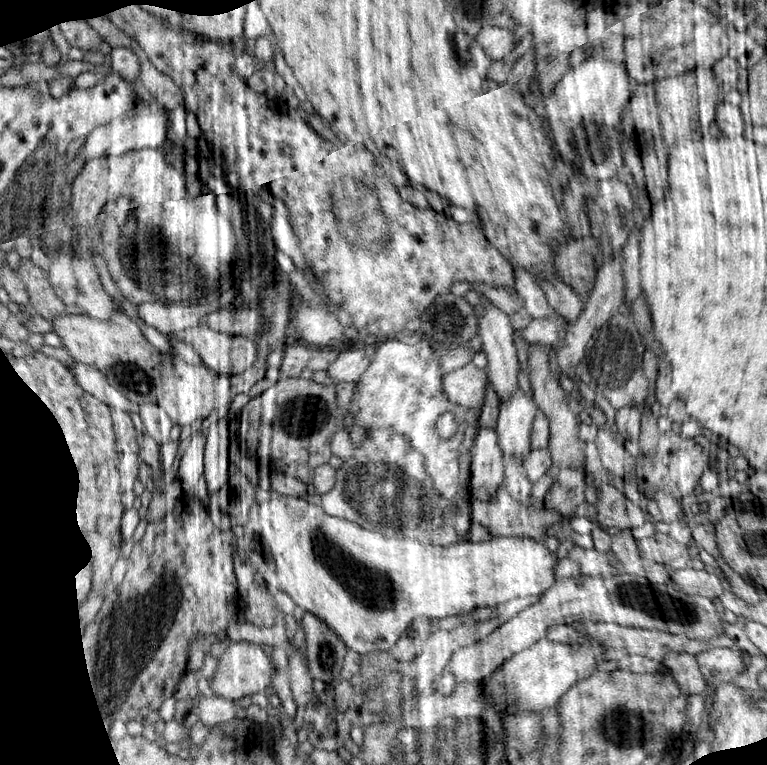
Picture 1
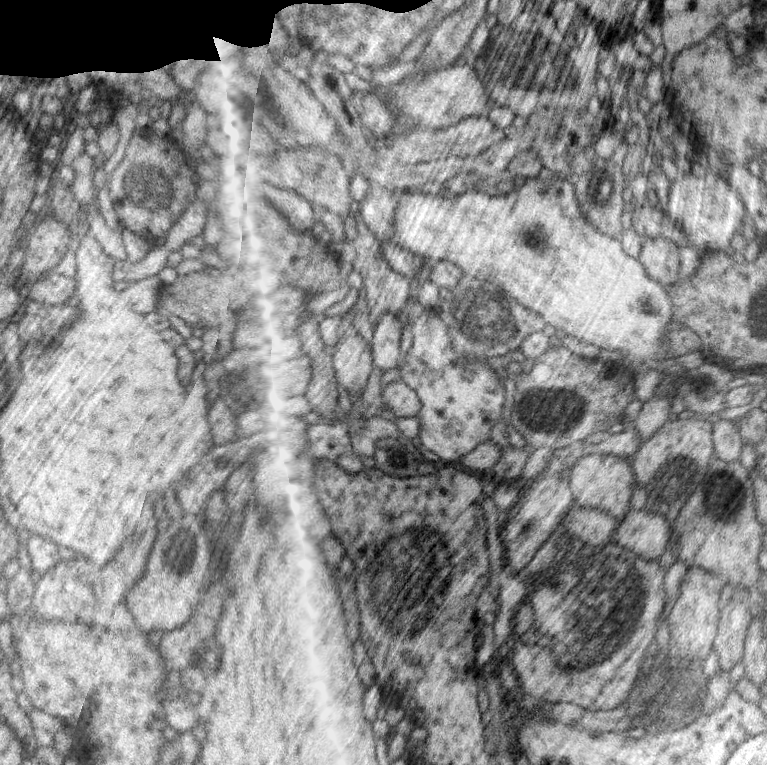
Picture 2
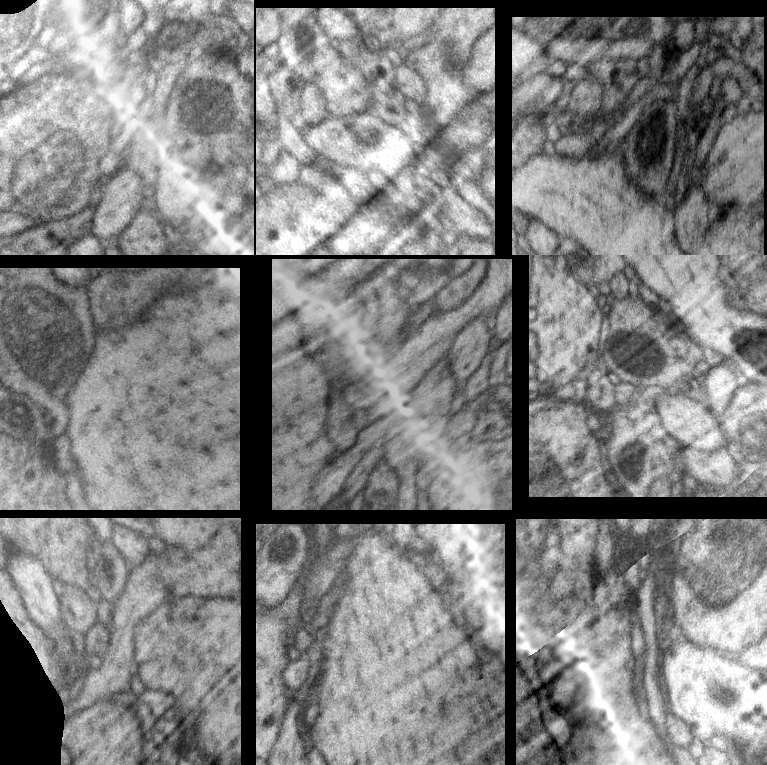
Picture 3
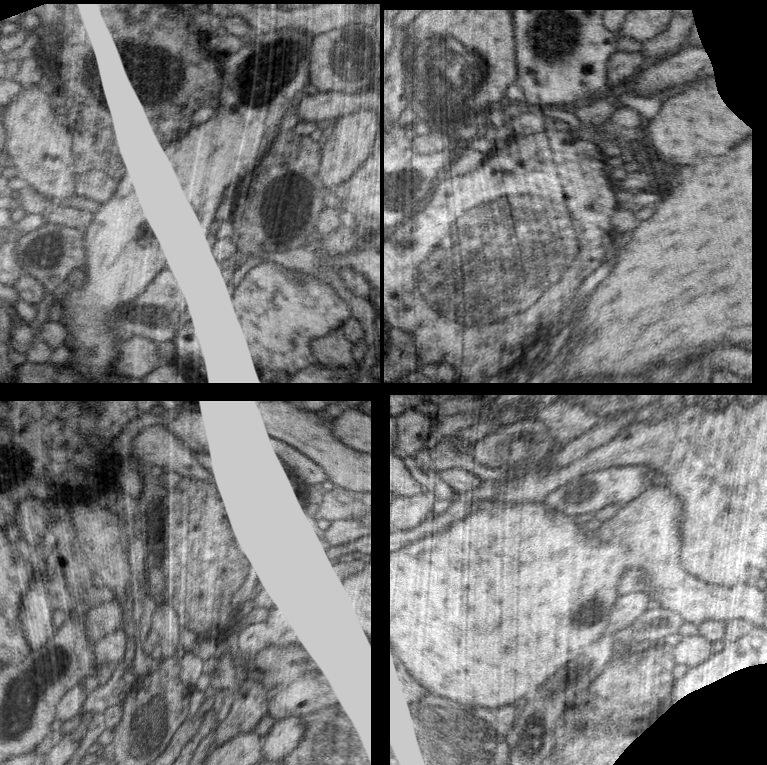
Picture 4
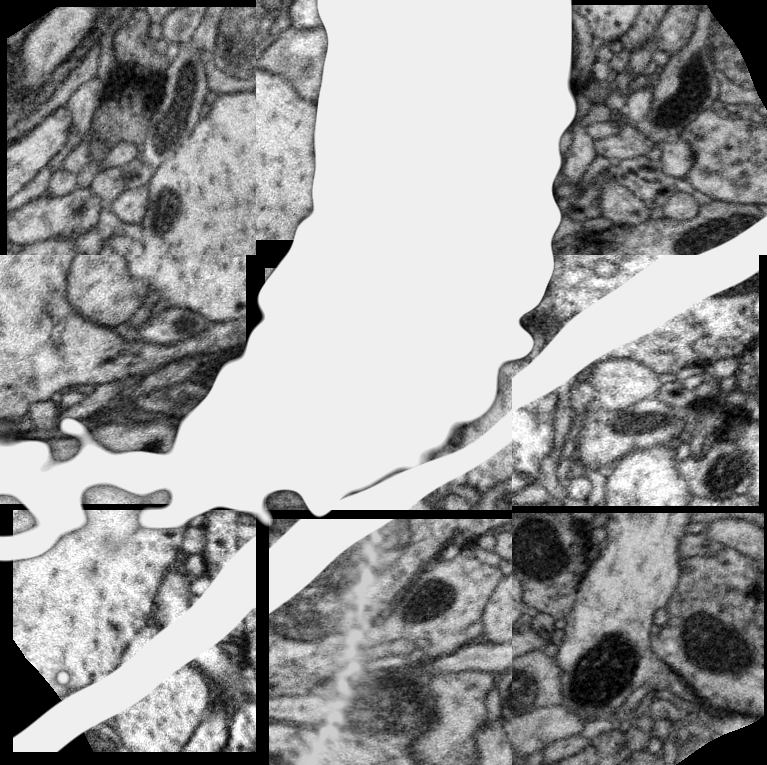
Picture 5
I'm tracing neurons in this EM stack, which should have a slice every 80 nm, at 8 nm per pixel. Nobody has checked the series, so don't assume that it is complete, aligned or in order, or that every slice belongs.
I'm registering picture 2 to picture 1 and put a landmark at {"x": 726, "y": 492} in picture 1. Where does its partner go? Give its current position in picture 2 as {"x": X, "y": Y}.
{"x": 150, "y": 250}

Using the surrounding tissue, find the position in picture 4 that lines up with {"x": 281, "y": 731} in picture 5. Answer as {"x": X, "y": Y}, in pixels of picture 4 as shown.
{"x": 535, "y": 98}

